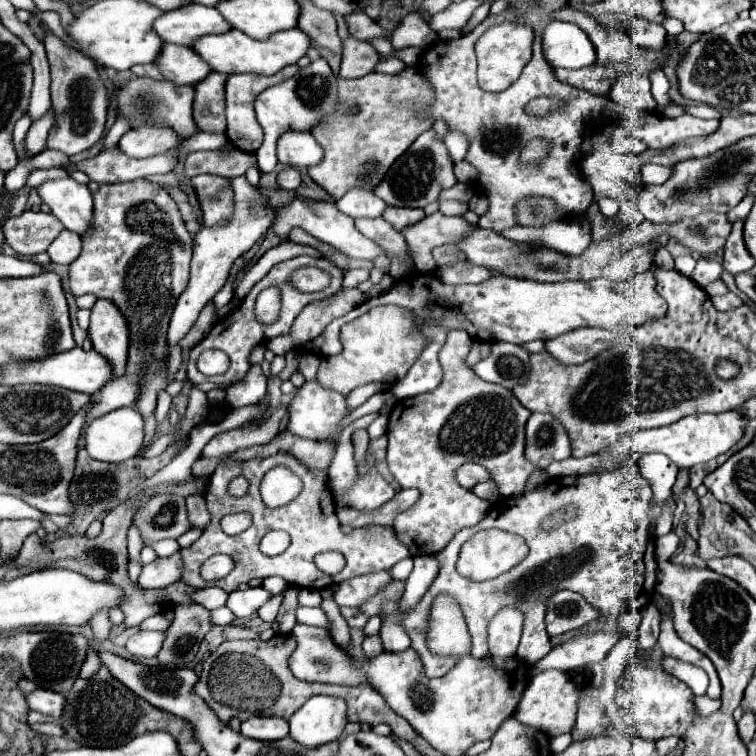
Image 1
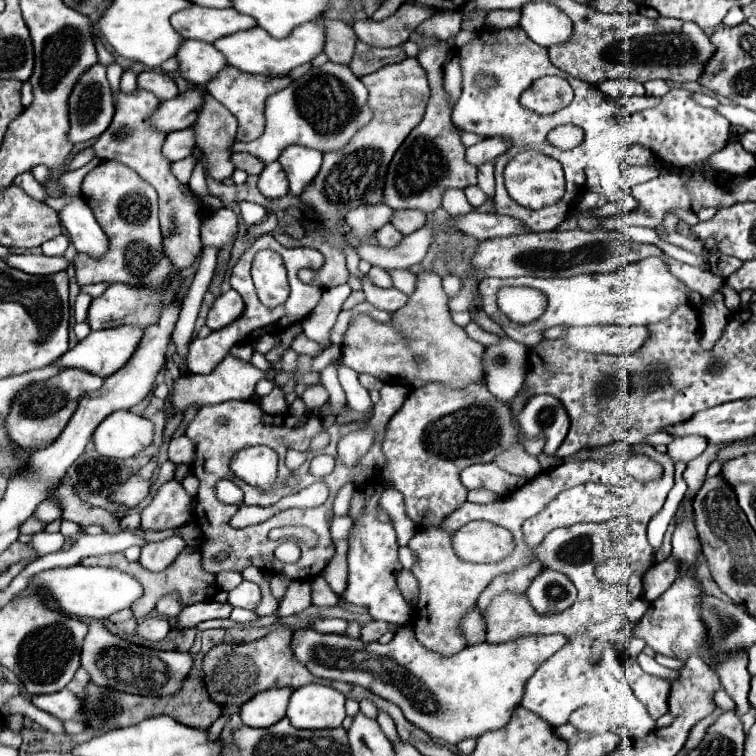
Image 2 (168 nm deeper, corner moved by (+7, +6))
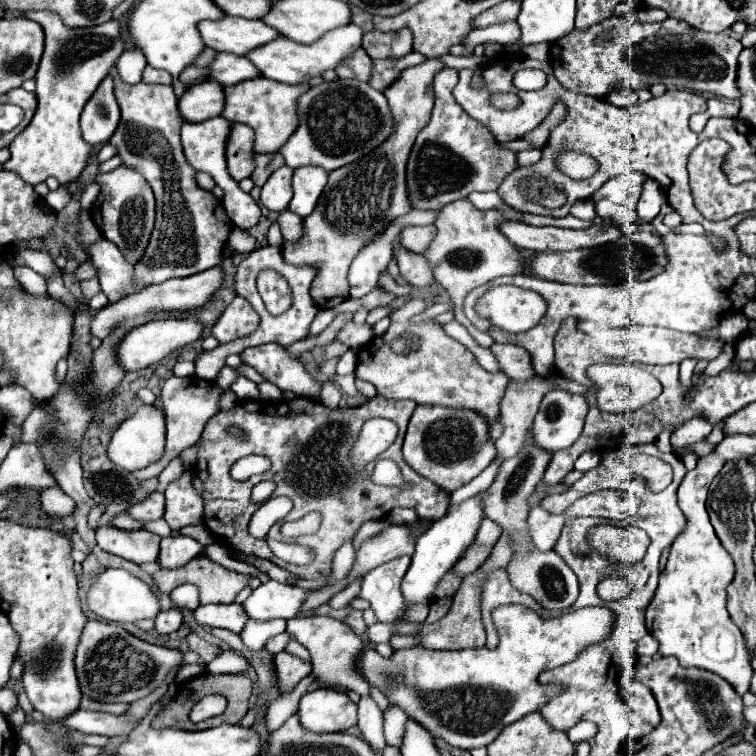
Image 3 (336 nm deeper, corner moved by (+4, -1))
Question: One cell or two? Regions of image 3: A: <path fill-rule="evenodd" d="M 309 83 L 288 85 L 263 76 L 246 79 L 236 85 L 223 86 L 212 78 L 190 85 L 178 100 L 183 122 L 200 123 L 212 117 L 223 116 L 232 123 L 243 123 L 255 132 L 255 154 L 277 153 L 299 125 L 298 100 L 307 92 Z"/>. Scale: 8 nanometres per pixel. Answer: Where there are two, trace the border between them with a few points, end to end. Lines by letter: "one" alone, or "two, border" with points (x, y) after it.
A: two, border (224, 86), (223, 101), (221, 115)

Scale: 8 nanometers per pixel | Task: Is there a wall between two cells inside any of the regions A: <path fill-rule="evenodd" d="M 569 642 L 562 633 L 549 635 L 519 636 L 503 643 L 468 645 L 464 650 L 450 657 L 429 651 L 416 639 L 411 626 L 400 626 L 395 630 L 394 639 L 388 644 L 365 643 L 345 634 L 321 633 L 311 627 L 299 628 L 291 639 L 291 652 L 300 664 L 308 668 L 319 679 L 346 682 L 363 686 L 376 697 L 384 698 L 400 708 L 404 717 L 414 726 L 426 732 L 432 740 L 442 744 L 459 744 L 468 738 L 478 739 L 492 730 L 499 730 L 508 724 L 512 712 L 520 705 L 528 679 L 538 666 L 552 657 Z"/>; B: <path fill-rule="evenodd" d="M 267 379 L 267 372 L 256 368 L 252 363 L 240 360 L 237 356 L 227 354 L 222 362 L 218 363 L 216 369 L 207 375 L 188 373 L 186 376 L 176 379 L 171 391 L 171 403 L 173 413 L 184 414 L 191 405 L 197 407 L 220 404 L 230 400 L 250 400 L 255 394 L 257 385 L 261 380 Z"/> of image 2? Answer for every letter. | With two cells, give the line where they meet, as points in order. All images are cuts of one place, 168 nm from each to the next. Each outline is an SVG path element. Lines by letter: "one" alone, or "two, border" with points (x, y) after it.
A: one
B: one

